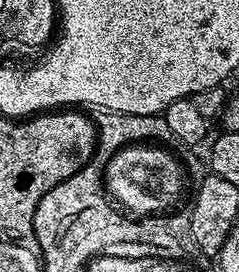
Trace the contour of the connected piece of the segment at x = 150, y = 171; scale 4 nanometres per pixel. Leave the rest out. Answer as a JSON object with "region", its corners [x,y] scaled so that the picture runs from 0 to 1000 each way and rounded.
{"region":[[[544,533],[456,581],[439,614],[439,699],[527,779],[577,776],[590,790],[640,798],[720,765],[707,757],[736,739],[757,702],[757,614],[686,537]]]}

